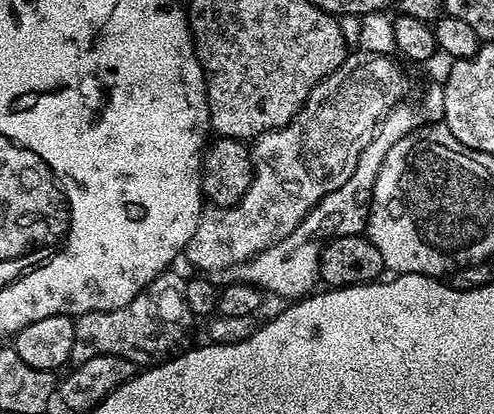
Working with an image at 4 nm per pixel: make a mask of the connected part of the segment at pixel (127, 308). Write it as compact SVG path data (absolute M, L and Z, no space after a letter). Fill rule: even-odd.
M175 271L162 273L132 303L128 303L119 309L113 309L107 313L84 313L74 321L74 342L72 343L71 362L74 365L84 363L88 359L96 359L102 353L111 353L117 357L128 359L136 367L153 367L161 365L164 361L170 361L174 357L185 353L191 348L190 336L194 333L196 318L194 312L188 307L186 298L187 278L181 277Z

